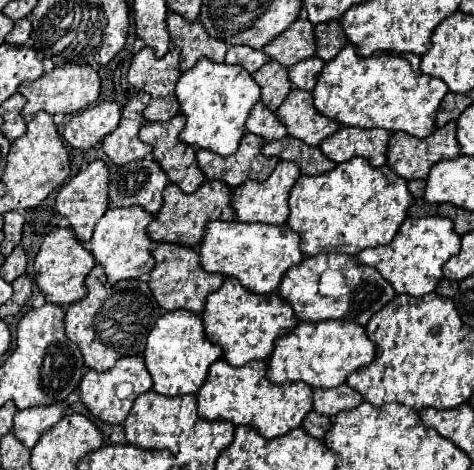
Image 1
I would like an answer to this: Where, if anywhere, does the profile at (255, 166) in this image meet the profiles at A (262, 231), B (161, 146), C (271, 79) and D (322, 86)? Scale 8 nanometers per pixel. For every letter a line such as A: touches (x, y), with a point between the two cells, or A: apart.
A: apart
B: touches (198, 165)
C: apart
D: apart

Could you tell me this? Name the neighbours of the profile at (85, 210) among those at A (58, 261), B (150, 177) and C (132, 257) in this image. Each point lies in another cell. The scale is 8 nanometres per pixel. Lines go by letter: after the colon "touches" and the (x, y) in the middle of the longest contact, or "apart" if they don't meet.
A: touches (75, 236)
B: touches (106, 191)
C: touches (96, 223)

